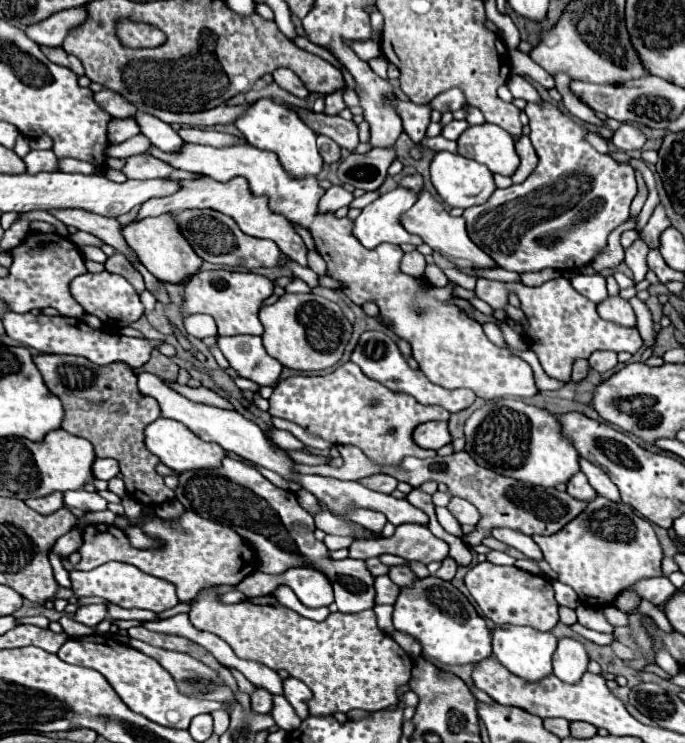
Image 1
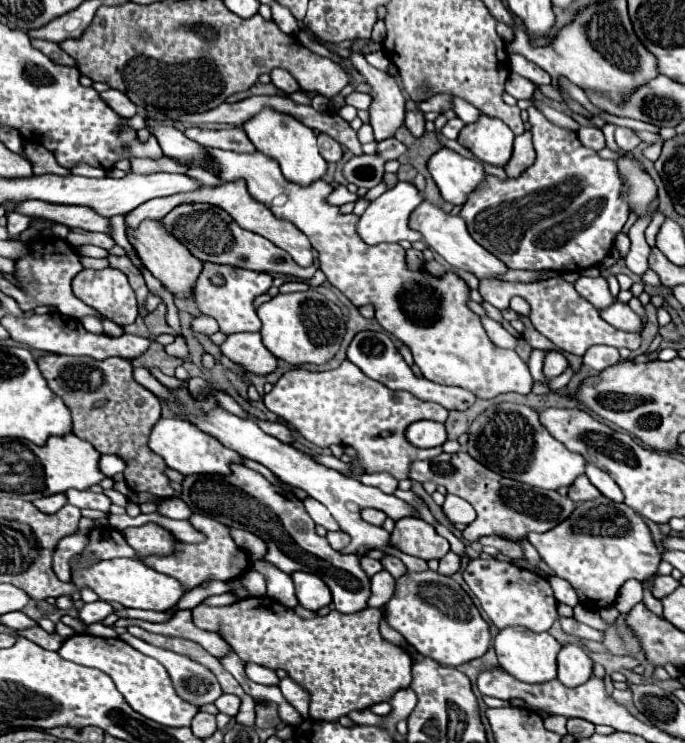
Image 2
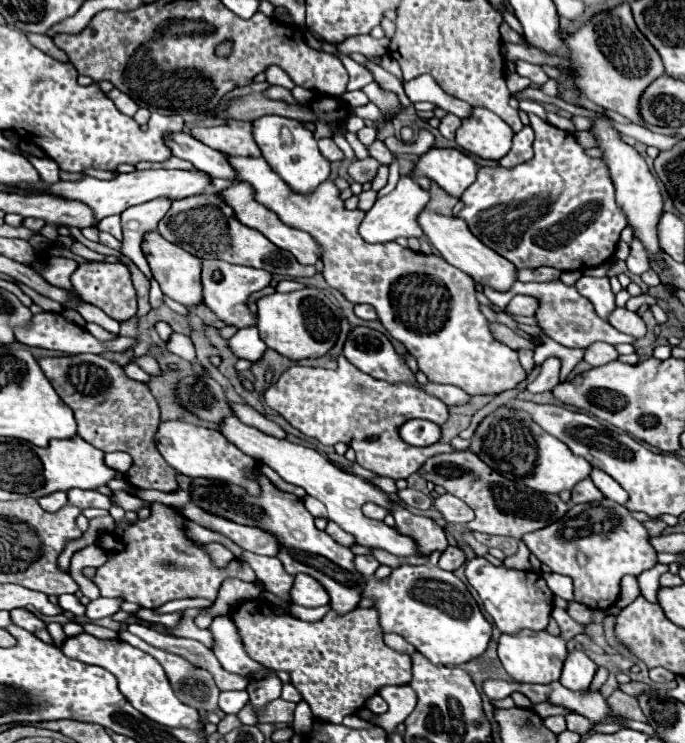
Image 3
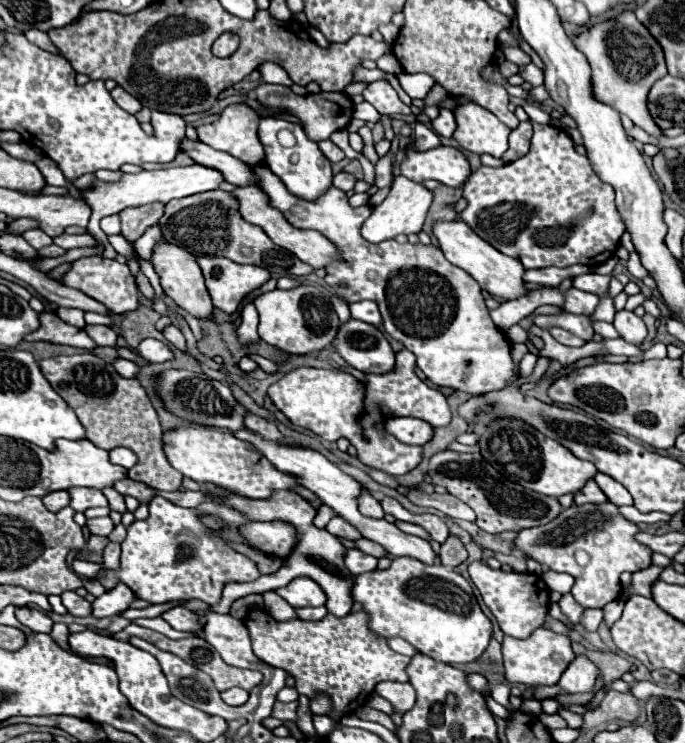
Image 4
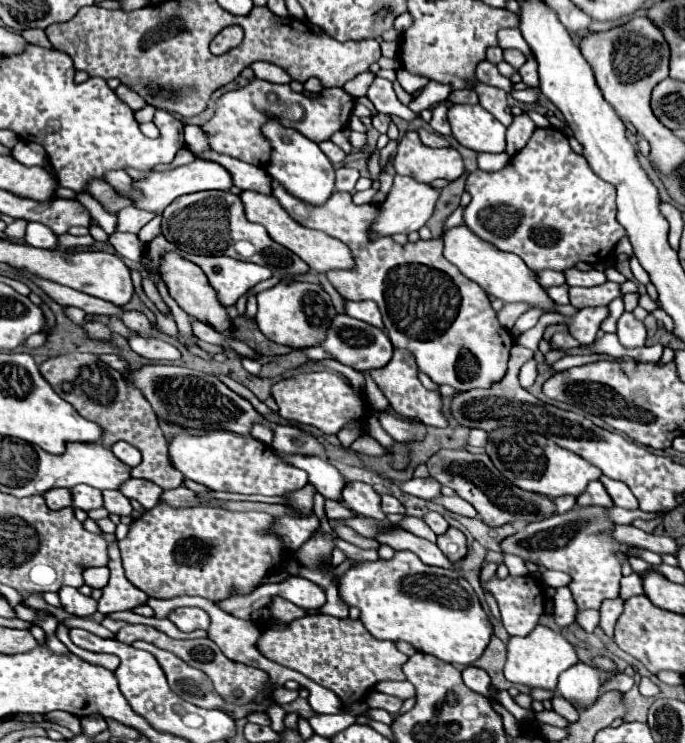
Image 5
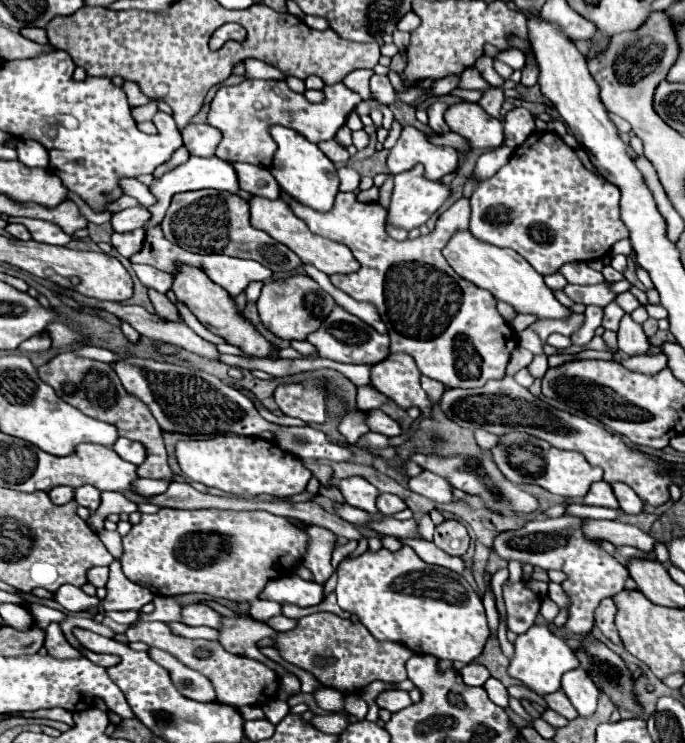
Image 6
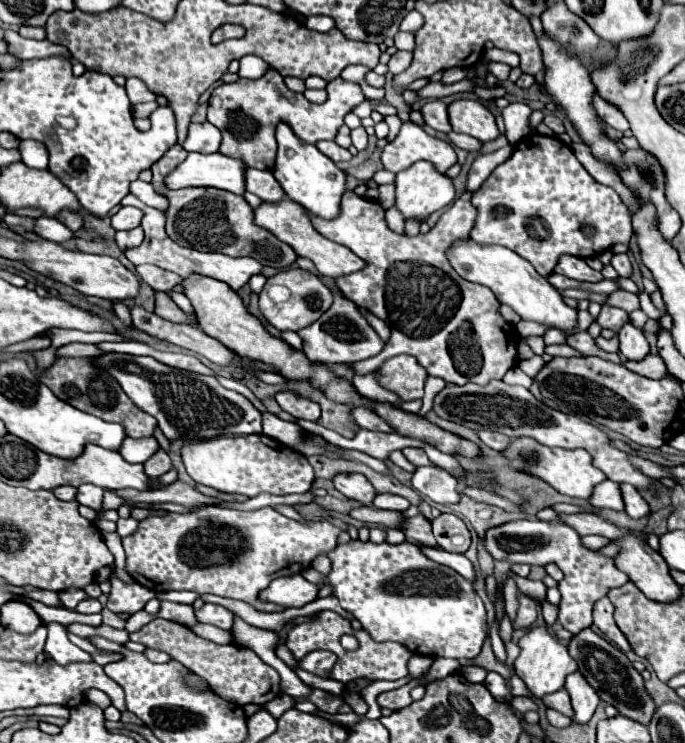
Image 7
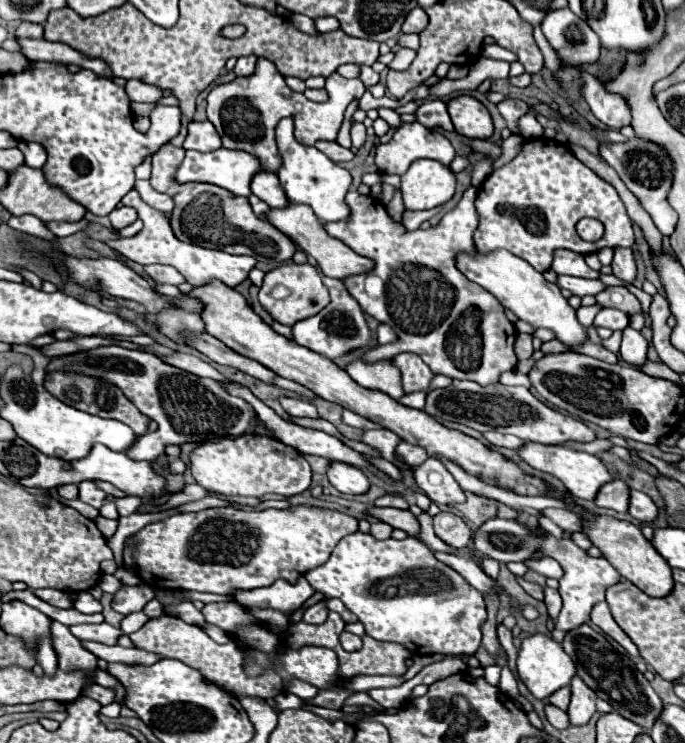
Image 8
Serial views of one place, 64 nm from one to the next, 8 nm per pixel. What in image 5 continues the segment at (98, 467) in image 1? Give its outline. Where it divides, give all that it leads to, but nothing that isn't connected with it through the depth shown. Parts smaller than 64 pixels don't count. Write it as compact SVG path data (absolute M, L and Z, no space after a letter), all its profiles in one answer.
M118 441L112 446L112 452L116 454L116 458L120 458L124 464L128 466L138 466L140 460L142 460L142 454L138 452L138 448L134 448L132 444L128 444L124 441Z

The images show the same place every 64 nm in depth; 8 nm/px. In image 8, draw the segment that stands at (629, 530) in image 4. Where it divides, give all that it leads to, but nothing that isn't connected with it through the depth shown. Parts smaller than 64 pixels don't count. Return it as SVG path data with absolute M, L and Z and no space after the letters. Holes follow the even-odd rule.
M492 518L472 534L474 548L498 562L524 562L532 556L536 540L524 532L524 526L514 520ZM546 534L546 536L548 536L548 540L544 540L544 548L548 548L548 552L552 552L552 556L556 556L556 560L560 562L560 566L564 570L564 576L560 578L558 588L564 604L562 604L560 616L556 620L556 628L568 631L568 628L576 628L590 620L590 610L594 608L594 604L604 600L604 592L608 586L620 582L620 574L608 564L608 560L592 558L584 550L580 550L568 538L568 534L562 536L560 544L558 544L558 540L554 540L554 536L550 536L550 534Z

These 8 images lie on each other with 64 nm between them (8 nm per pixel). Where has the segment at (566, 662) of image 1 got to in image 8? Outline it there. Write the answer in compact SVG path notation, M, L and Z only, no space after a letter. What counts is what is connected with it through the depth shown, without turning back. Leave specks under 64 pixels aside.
M578 676L570 682L572 688L572 700L568 706L568 718L572 726L584 726L596 712L596 694L590 690Z

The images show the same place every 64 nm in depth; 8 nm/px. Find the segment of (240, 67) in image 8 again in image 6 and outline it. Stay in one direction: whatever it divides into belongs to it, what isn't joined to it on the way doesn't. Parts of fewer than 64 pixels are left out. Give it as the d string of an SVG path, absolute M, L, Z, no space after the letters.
M248 58L244 60L246 66L246 78L284 78L284 74L280 74L280 70L276 70L274 66L260 62L256 58Z

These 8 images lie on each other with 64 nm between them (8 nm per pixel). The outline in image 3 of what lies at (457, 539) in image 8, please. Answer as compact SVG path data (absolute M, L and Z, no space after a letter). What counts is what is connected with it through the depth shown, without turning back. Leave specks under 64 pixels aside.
M448 546L448 548L442 552L438 566L444 568L444 570L452 570L452 572L454 572L454 570L460 568L464 562L466 562L464 550L462 550L460 546Z

